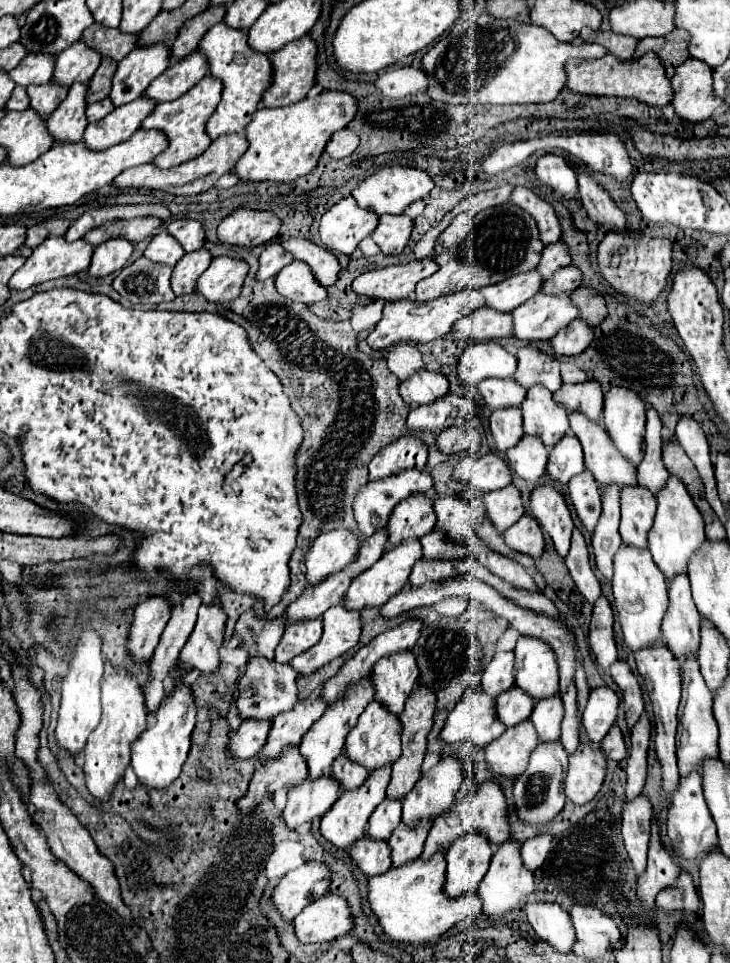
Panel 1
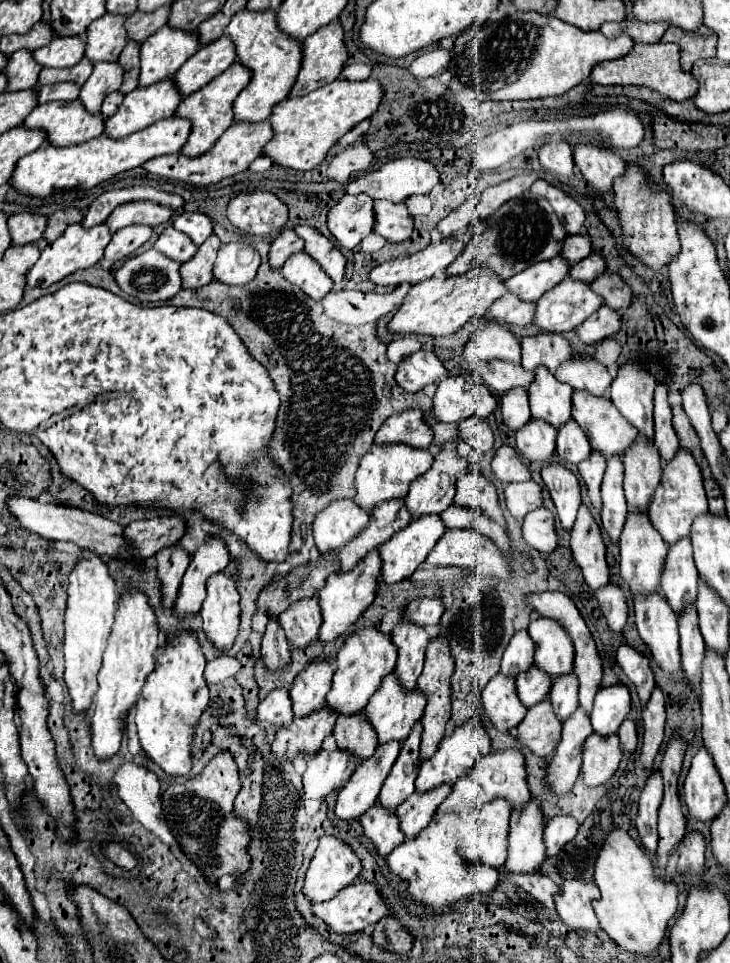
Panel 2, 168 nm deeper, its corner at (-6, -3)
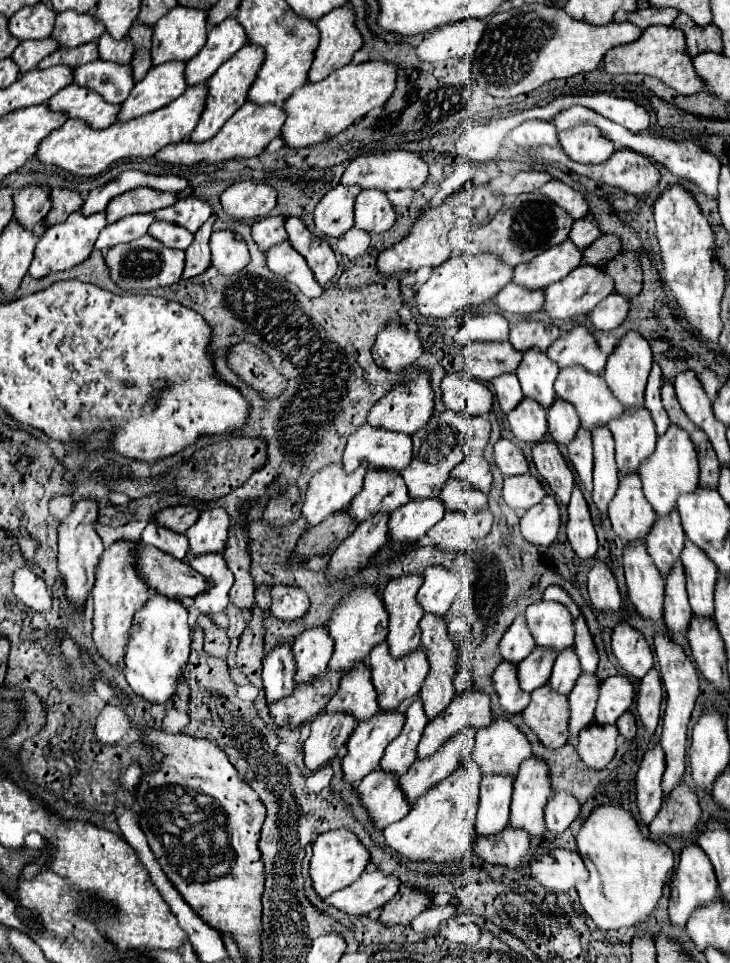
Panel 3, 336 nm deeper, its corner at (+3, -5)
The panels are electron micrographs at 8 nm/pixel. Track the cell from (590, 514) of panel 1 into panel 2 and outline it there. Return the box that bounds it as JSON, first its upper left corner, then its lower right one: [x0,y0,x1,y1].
[579,450,605,508]

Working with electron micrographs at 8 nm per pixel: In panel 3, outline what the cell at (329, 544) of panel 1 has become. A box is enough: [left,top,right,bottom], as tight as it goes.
[302,464,366,526]

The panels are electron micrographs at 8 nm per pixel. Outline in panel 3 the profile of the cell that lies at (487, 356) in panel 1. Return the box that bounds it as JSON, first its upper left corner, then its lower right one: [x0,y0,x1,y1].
[454,312,508,348]

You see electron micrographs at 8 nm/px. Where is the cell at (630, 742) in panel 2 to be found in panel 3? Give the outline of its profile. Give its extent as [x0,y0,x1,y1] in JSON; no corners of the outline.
[616,712,636,740]

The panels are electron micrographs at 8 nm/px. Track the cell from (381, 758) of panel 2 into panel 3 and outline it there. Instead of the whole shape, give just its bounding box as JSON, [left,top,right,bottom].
[342,714,404,786]

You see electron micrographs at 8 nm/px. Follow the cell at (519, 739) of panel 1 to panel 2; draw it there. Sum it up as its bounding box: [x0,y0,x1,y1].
[517,698,563,756]

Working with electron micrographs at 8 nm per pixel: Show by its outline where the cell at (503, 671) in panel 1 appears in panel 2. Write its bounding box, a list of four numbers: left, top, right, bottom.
[501,630,535,676]

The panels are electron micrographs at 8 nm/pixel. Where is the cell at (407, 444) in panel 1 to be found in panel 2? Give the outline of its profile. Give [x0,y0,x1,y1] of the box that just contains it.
[375,408,433,448]

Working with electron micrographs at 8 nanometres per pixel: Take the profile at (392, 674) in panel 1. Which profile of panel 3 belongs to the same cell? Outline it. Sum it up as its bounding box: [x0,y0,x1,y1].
[384,576,422,658]

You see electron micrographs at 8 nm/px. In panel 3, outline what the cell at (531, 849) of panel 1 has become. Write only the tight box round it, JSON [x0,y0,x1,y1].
[544,792,580,834]

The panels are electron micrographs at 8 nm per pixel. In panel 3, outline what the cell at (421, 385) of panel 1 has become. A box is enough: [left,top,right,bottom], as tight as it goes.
[372,324,424,372]

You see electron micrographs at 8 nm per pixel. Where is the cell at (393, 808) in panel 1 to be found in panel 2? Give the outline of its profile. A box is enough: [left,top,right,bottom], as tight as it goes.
[379,720,421,810]

